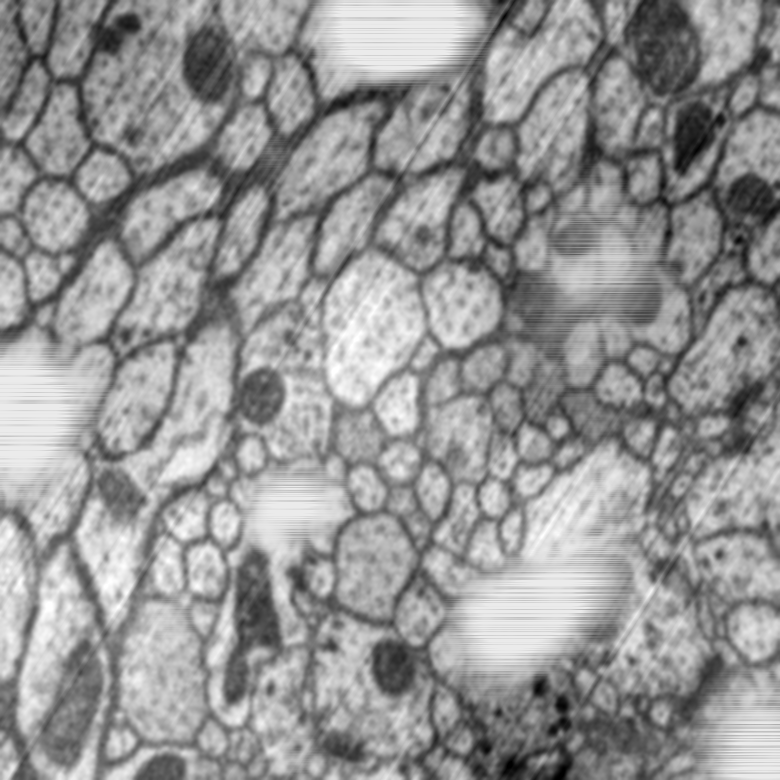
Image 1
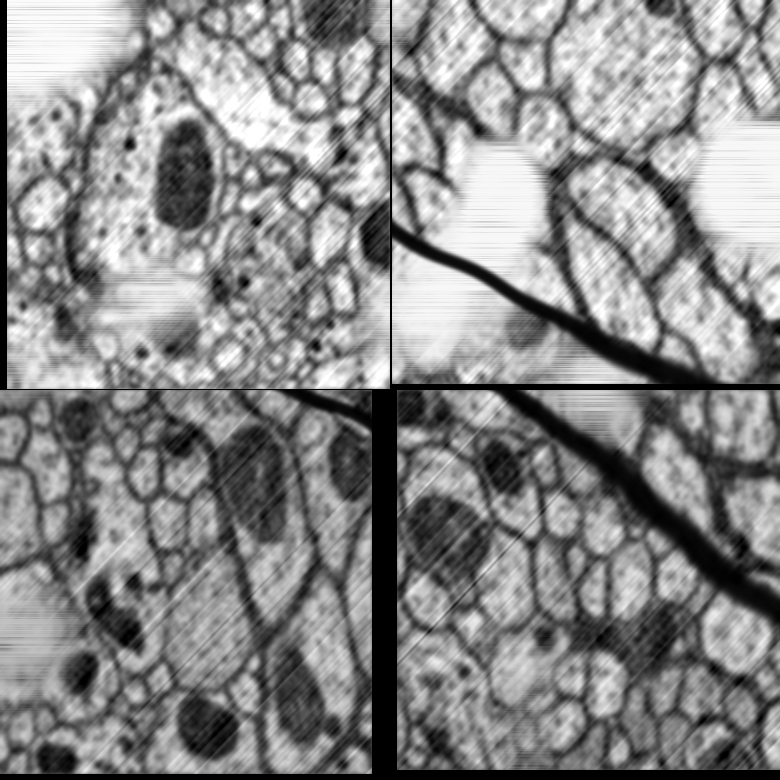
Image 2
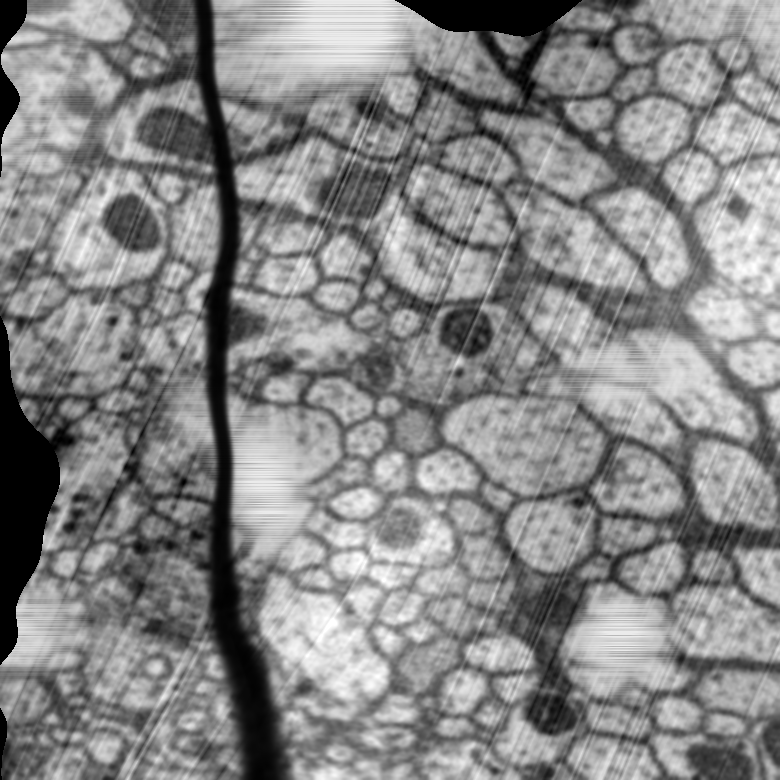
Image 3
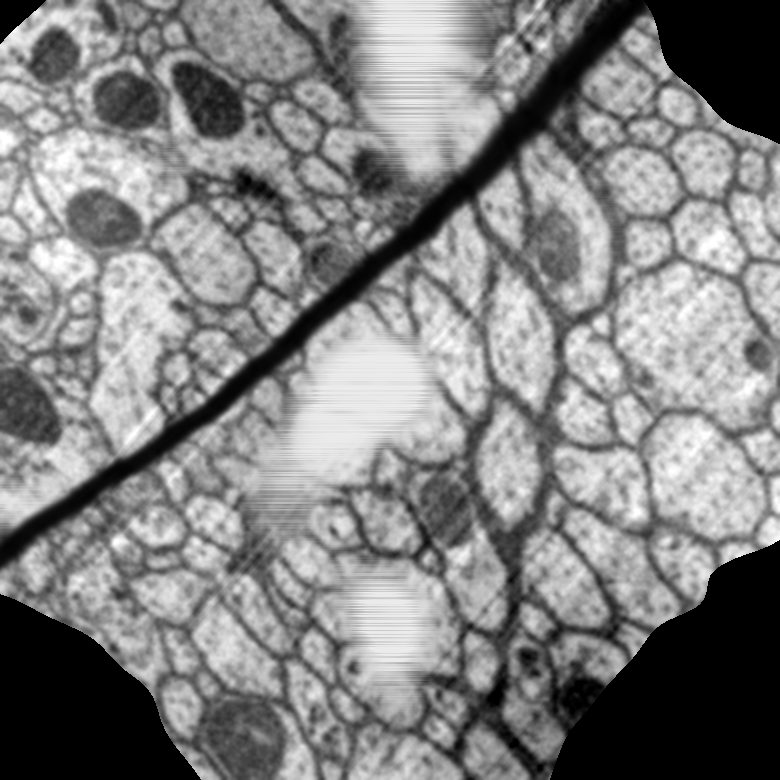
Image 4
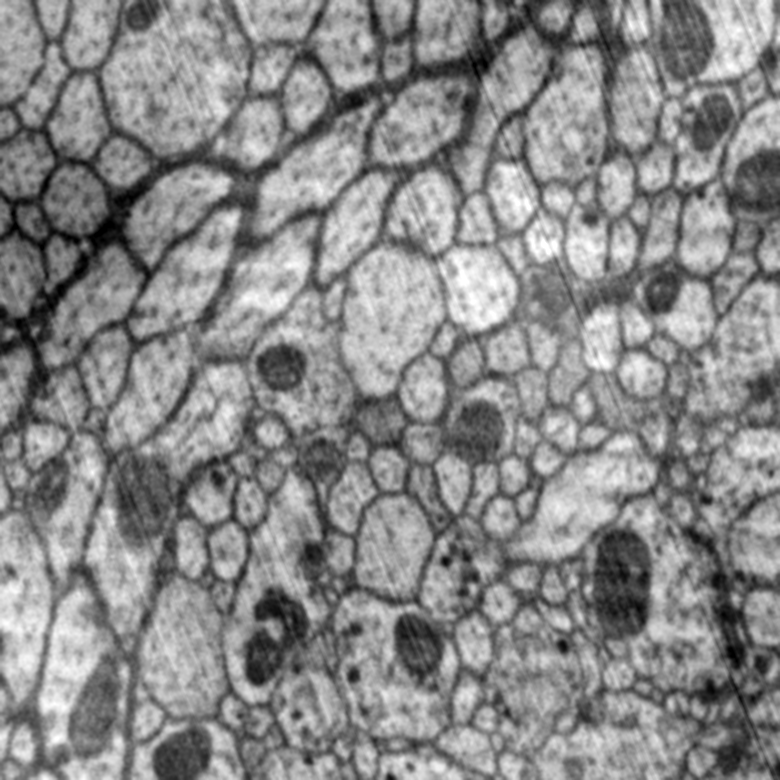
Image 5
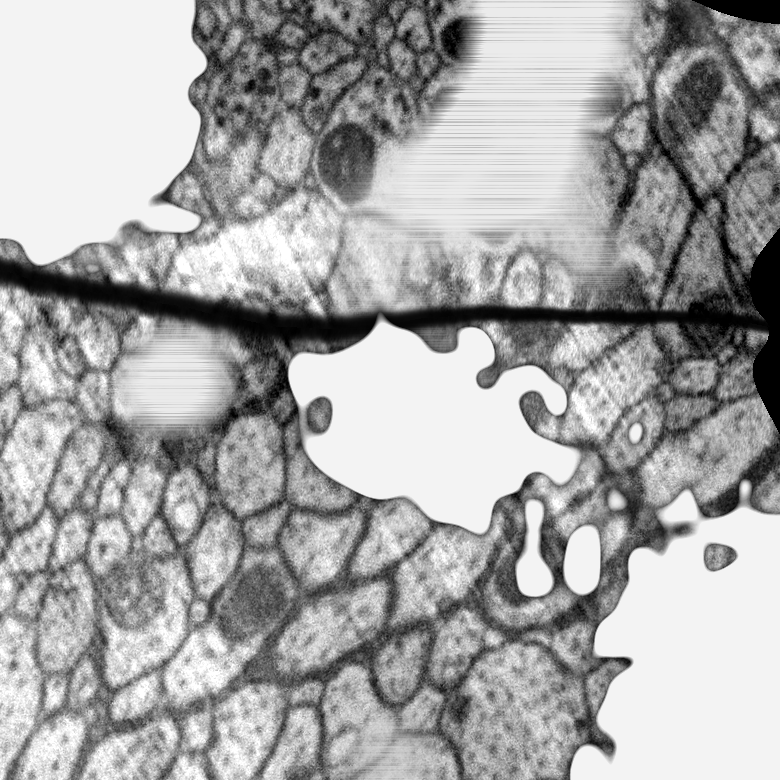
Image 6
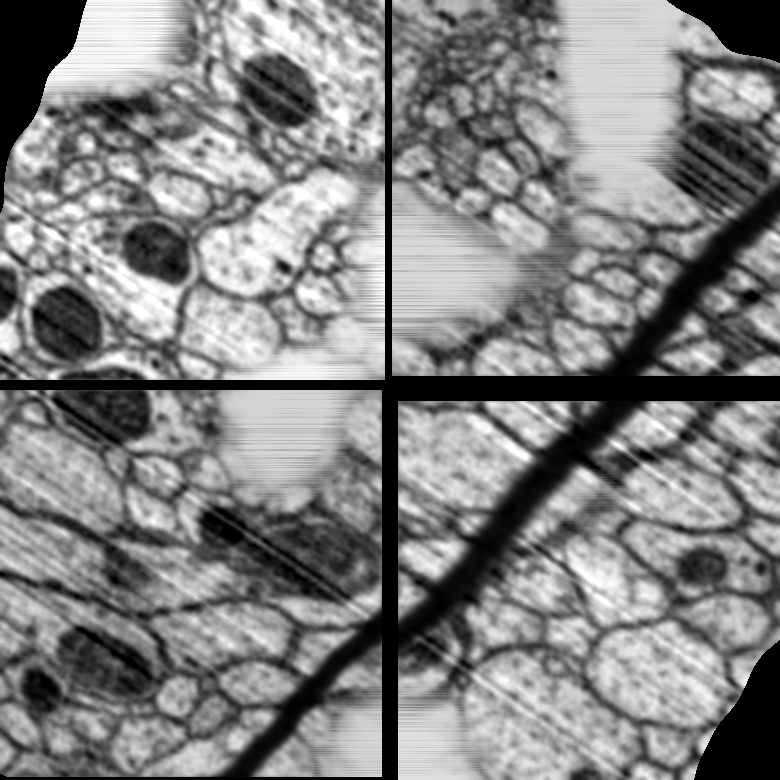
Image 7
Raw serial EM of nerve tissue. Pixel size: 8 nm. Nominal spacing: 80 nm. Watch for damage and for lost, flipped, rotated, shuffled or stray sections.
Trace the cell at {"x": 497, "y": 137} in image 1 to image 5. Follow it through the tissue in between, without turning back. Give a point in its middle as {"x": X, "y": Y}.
{"x": 510, "y": 144}

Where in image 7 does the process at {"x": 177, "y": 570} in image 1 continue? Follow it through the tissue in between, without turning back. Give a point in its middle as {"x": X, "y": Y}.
{"x": 148, "y": 510}

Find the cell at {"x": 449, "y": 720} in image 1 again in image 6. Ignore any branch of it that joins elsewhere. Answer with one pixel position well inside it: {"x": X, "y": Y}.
{"x": 320, "y": 95}

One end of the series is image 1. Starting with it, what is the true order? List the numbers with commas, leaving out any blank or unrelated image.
1, 3, 5, 2, 4, 6, 7

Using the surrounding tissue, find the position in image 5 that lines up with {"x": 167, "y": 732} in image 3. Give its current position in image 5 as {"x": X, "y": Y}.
{"x": 693, "y": 713}

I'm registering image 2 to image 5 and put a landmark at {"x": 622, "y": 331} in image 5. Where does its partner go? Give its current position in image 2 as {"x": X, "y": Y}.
{"x": 582, "y": 673}

